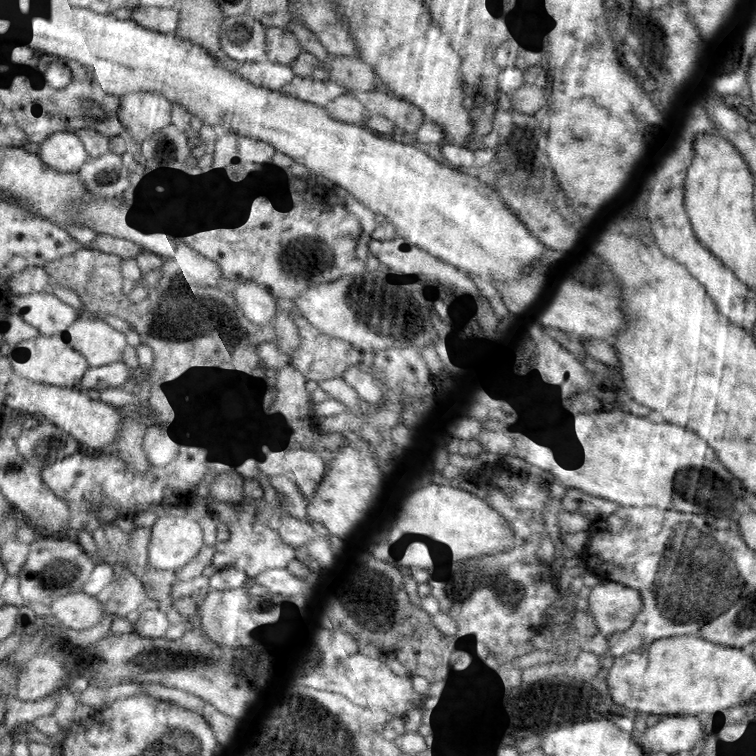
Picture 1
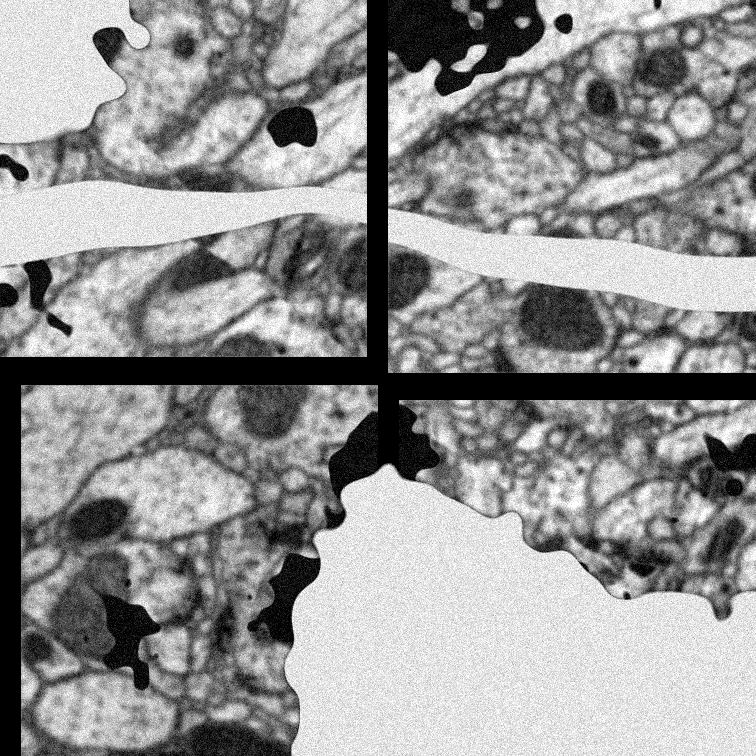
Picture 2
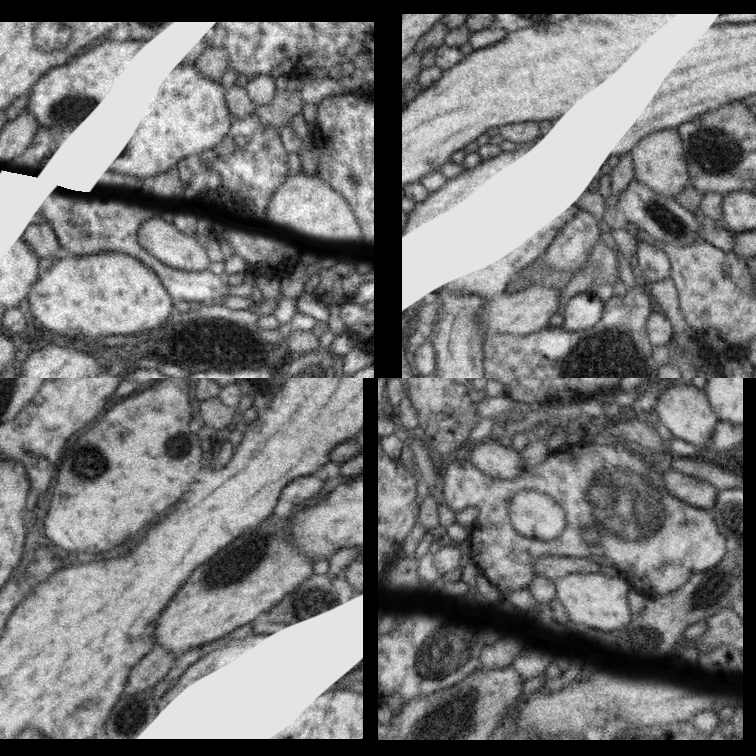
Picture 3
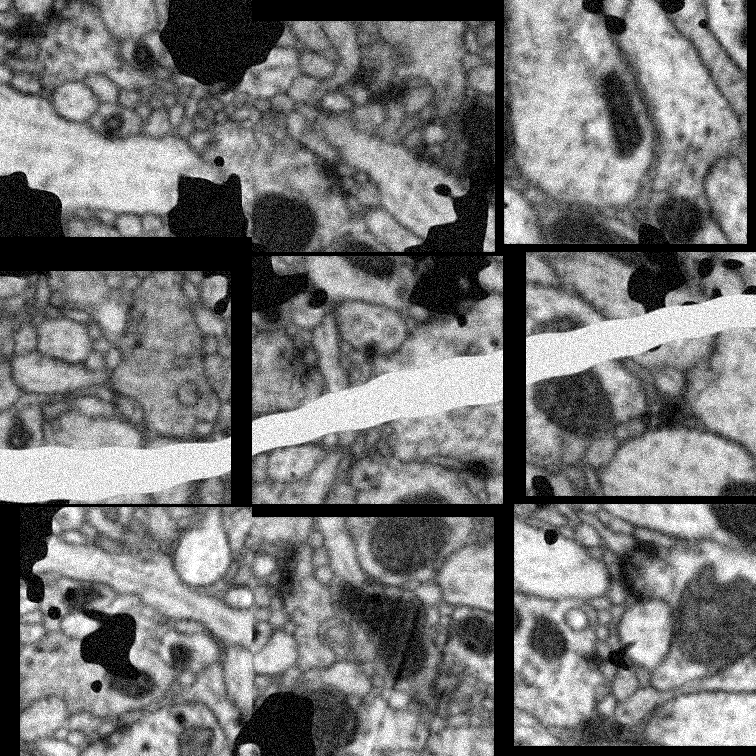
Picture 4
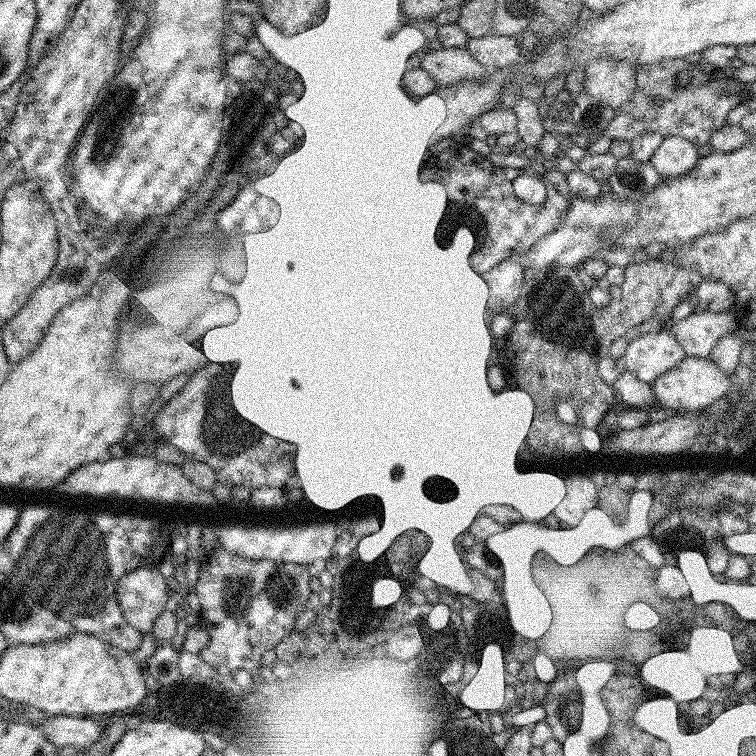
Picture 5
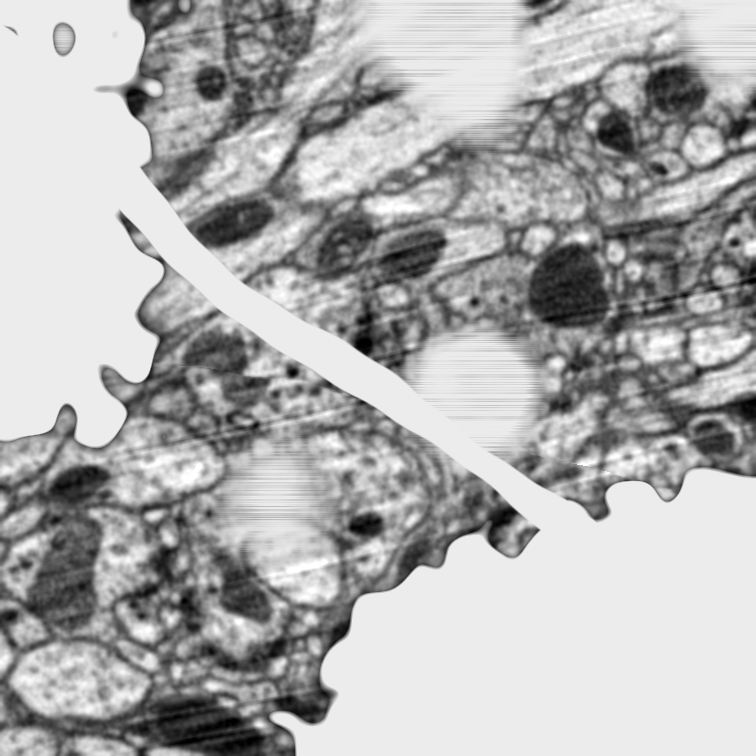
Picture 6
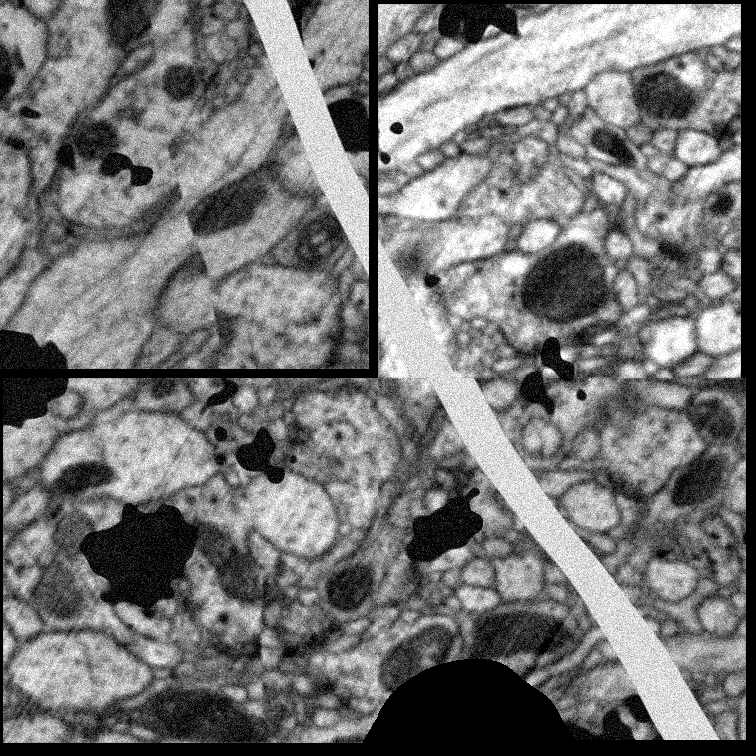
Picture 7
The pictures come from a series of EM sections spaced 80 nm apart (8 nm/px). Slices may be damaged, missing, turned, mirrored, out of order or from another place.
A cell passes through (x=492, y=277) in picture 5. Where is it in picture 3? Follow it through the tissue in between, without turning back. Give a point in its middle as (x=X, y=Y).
(x=584, y=310)

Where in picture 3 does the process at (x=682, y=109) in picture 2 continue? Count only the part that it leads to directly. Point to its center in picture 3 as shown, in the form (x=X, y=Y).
(x=740, y=212)

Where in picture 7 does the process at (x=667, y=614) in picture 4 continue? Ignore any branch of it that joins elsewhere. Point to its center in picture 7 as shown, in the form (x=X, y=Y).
(x=142, y=616)

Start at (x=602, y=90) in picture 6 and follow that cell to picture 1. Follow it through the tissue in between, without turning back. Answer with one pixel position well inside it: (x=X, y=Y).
(x=142, y=113)

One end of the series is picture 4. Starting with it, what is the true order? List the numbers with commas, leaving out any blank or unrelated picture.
4, 5, 1, 2, 6, 7, 3

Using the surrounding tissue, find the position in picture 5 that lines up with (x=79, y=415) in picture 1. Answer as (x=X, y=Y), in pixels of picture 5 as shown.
(x=669, y=437)

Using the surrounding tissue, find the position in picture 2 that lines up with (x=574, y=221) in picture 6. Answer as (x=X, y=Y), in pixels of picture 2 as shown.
(x=564, y=202)

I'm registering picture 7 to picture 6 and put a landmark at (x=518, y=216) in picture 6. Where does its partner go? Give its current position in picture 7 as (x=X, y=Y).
(x=508, y=218)

